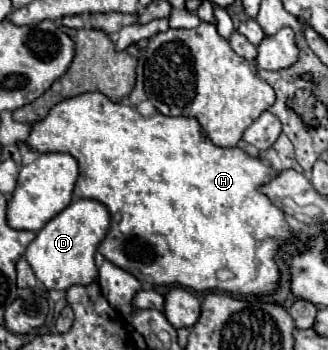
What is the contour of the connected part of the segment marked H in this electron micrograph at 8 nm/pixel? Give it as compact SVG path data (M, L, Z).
M84 93L72 99L66 99L58 105L54 105L48 113L46 119L42 119L40 123L34 123L30 137L26 139L30 149L36 149L40 153L50 153L50 151L60 151L60 153L70 153L72 157L76 157L78 165L80 165L80 177L76 181L76 189L74 193L78 197L88 197L88 199L96 199L100 203L104 203L112 215L112 225L110 231L106 235L106 239L100 243L98 251L112 261L114 265L118 265L120 269L128 271L130 275L134 275L140 283L148 283L148 285L166 285L166 287L186 287L186 289L194 289L194 291L226 291L232 295L272 295L278 291L280 287L280 269L274 261L276 253L280 251L282 243L292 243L294 241L294 233L286 221L284 211L280 211L276 205L270 203L270 199L258 191L258 187L266 185L270 179L276 177L276 171L264 163L258 157L250 157L244 149L240 147L218 147L214 145L206 135L202 137L202 127L194 117L166 117L162 113L144 117L138 113L136 107L126 107L122 103L112 103L106 95L102 93Z

